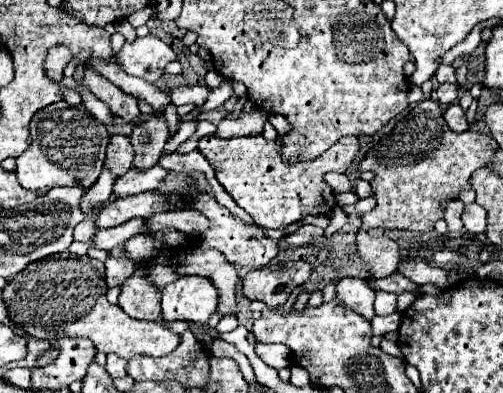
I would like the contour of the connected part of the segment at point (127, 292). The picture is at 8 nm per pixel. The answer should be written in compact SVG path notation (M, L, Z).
M134 261L134 273L120 285L118 305L134 319L158 321L162 289L158 289L146 275L150 261Z

